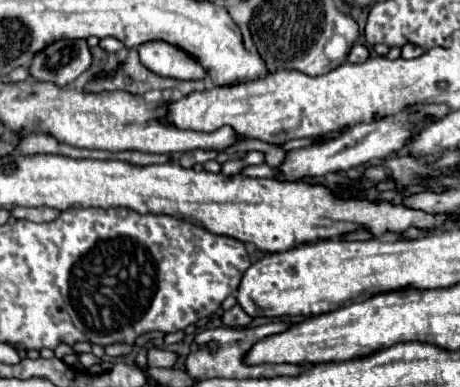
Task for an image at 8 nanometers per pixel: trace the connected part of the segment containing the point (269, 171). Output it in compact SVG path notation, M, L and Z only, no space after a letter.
M259 164L259 166L243 168L241 174L247 174L251 178L271 178L271 176L277 176L277 168L273 168L269 164Z

